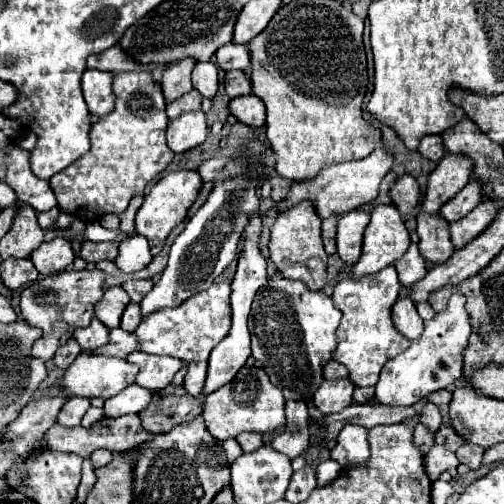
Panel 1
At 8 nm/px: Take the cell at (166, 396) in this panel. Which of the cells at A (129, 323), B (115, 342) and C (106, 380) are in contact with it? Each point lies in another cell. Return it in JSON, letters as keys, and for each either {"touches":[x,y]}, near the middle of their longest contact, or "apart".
{"A":"apart","B":"apart","C":"apart"}

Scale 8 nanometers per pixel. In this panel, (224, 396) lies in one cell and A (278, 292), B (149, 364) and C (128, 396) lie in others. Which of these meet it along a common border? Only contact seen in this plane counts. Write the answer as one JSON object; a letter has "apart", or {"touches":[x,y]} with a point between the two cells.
{"A":{"touches":[273,384]},"B":"apart","C":"apart"}

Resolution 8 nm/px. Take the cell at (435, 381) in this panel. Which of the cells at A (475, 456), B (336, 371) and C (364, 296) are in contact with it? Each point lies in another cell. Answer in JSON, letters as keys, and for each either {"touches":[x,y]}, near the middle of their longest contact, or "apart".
{"A":"apart","B":"apart","C":{"touches":[389,360]}}

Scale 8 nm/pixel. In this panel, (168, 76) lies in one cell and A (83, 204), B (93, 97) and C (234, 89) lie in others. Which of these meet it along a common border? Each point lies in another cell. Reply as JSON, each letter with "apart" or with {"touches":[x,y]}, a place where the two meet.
{"A":{"touches":[163,93]},"B":"apart","C":"apart"}

